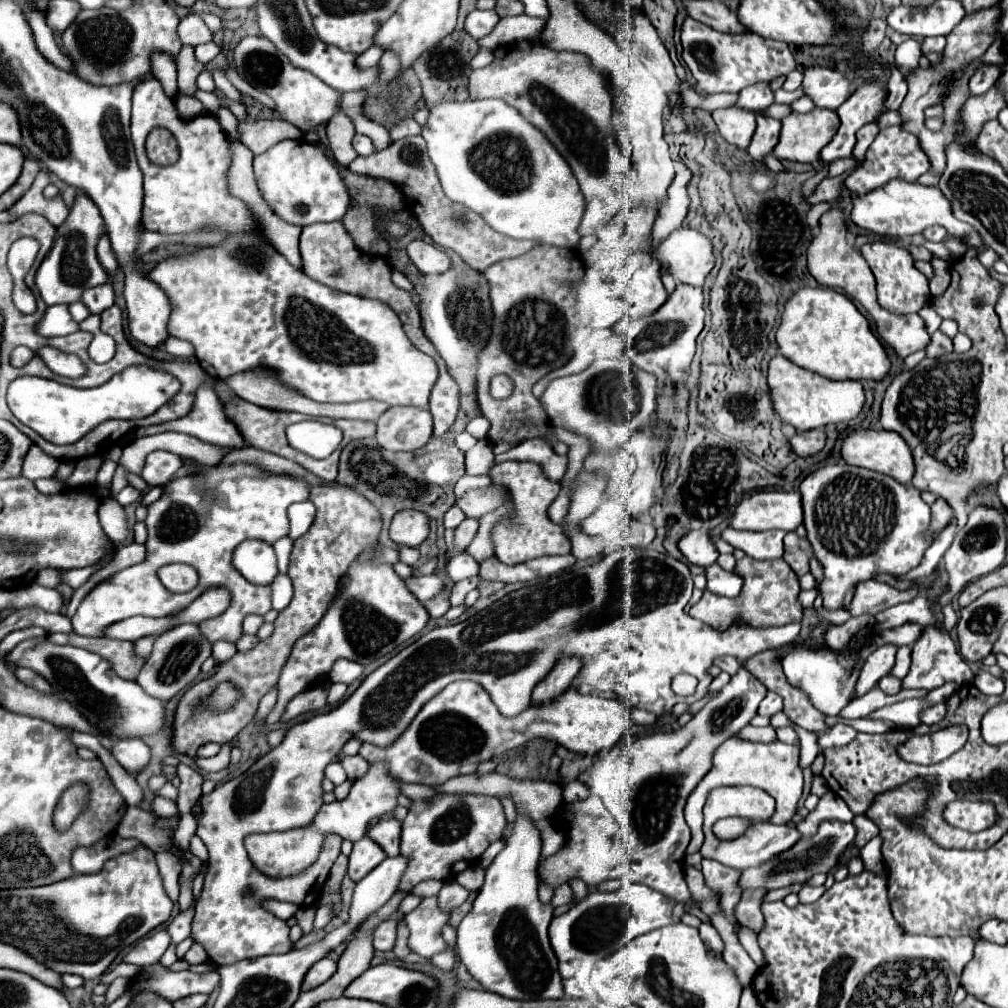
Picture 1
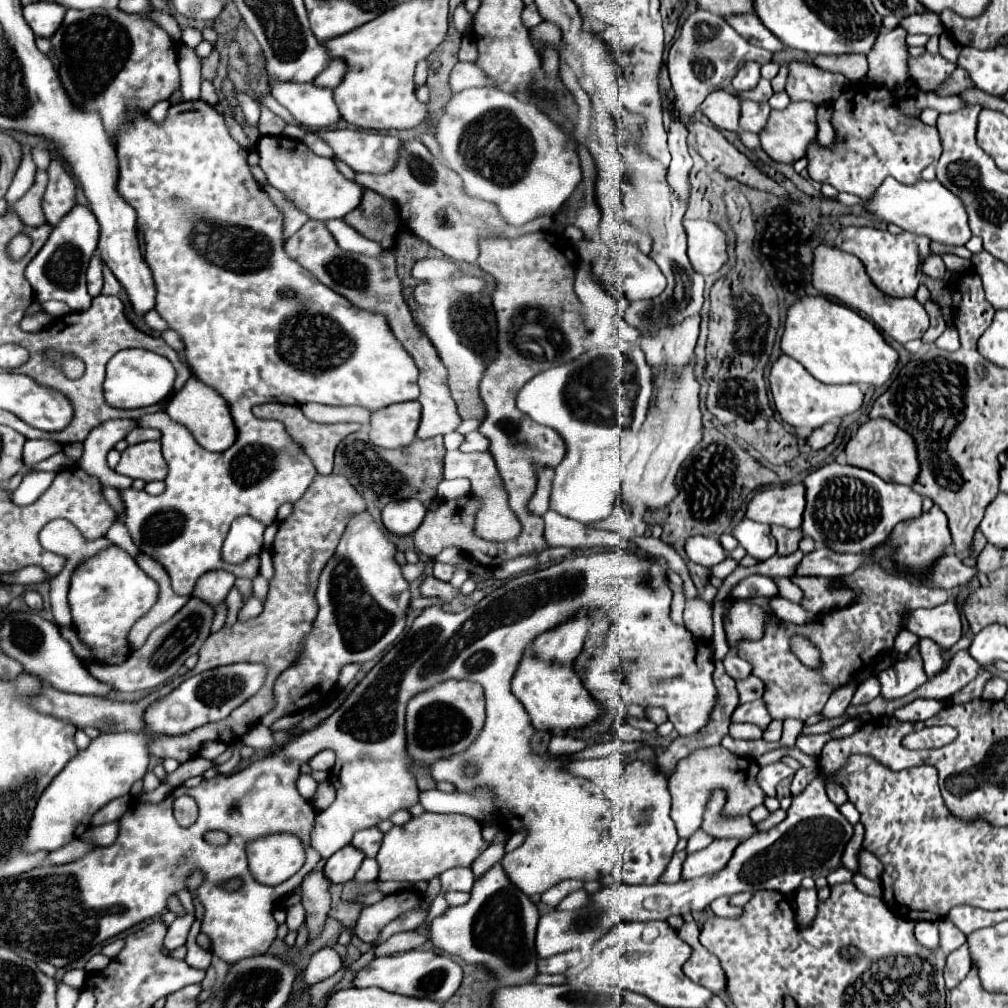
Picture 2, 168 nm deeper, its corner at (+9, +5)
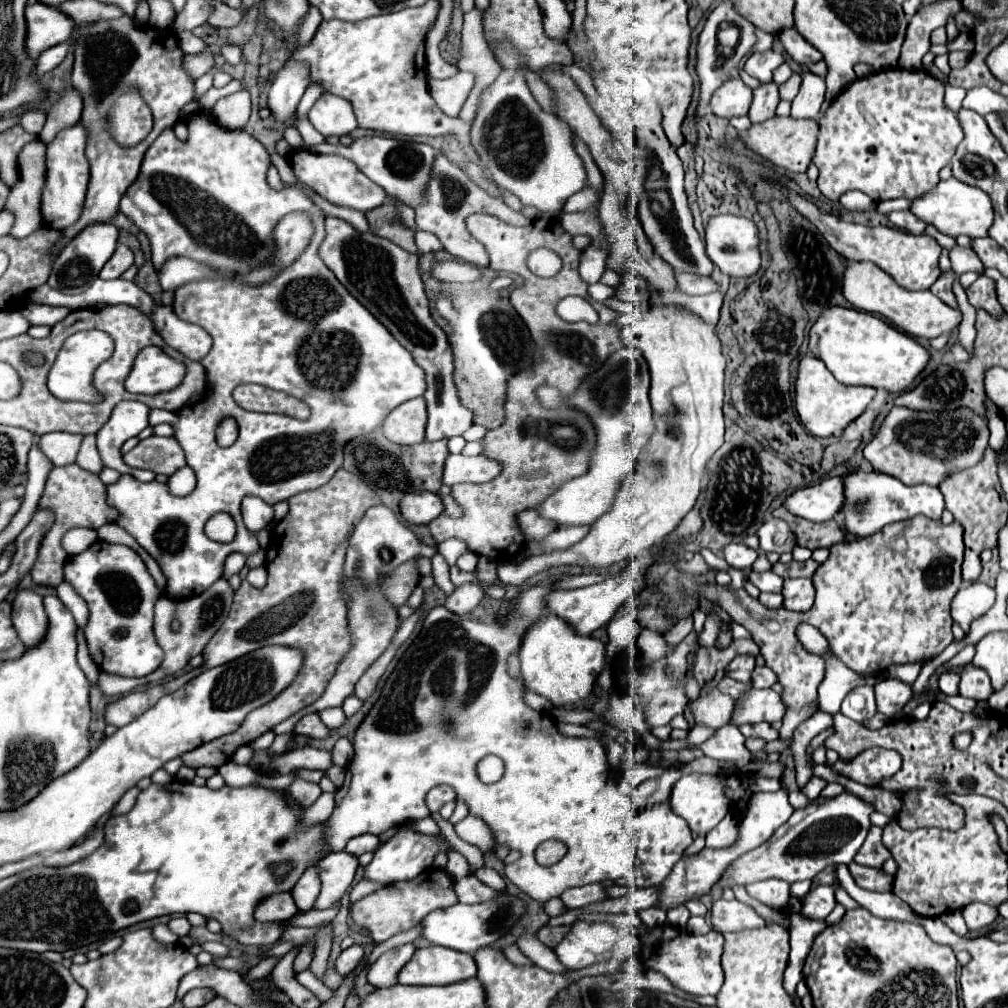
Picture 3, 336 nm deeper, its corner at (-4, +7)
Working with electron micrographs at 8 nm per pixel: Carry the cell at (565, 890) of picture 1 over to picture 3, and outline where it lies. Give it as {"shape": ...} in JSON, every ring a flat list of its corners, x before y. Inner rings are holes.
{"shape":[[586,884,586,886,570,888,570,890,562,892,562,896,560,896,560,900,566,904,566,908,584,908,588,904,596,904,606,898,608,898,608,894,602,884]]}

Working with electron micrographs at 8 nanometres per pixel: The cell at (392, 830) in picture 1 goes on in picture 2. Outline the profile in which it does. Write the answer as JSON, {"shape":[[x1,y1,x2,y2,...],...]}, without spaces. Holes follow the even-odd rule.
{"shape":[[373,826,373,828,367,828,367,830,357,832,353,836,353,840,351,840,351,846,355,846,357,850,361,850,369,858,375,858,377,848,381,846,381,838,383,838,383,834]]}

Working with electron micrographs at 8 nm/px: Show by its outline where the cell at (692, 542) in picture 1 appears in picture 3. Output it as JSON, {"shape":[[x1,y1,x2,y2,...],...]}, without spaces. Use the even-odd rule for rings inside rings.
{"shape":[[728,544,724,550,724,560,732,566,732,568,740,568,746,570,752,566,752,562,758,558,758,554,744,546,744,544]]}

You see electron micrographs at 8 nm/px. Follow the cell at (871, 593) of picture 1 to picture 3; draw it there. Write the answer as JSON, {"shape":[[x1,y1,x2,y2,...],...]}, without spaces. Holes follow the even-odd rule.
{"shape":[[810,578,786,580,782,594,784,594,784,608,806,612,814,604,814,582]]}

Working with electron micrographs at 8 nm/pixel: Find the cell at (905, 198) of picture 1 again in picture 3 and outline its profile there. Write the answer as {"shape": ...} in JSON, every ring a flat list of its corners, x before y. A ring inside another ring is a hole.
{"shape":[[956,178,938,182,934,186,934,190,926,192,926,196,914,198,914,202,910,206,910,212,916,218,920,218,922,222,932,224,938,232,948,234,952,238,956,238,960,234,966,234,970,238,984,238,984,236,988,236,988,228,990,228,992,218,994,218,994,210,992,210,988,194,982,192,980,188,966,186,964,182,960,182]]}

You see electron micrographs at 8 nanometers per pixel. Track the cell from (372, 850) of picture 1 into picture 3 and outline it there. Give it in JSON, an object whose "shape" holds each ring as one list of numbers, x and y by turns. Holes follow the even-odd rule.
{"shape":[[330,852,330,856,318,862,318,868,320,868,322,892,314,908,322,910,330,908,336,900,340,900,346,888,352,884,358,870,358,858,350,856,348,852]]}

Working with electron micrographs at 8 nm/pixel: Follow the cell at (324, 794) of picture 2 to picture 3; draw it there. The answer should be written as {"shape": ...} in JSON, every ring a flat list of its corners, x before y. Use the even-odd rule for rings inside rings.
{"shape":[[322,792,320,798,310,808,304,810,302,824,312,826,316,822,326,822,334,810,334,804,336,804,336,792]]}

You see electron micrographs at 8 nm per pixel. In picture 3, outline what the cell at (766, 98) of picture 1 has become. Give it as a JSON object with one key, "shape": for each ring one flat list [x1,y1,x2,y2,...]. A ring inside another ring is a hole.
{"shape":[[768,50,768,52,758,52,758,54,752,54,746,64,744,64,744,70,754,76,756,80,760,80,762,84,764,82,772,82,772,74,774,70,784,62,784,56,780,50]]}

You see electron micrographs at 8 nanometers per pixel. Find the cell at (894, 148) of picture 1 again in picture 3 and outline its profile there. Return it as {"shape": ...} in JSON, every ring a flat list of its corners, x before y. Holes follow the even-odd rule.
{"shape":[[882,70,866,78,854,80,844,88,818,120,820,136,812,162,818,166,818,188,828,200,838,200,848,190,860,190,874,202,900,197,914,200,938,184,938,172,950,164,958,144,962,142,962,128,956,114,944,106,944,86,922,70]]}

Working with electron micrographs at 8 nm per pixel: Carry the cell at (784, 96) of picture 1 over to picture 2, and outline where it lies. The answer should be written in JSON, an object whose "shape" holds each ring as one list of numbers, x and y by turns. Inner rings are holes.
{"shape":[[761,78,755,88,747,90,747,92,735,92,735,94,737,94,739,98,749,98,749,100,755,100,755,102,767,102,767,100,771,98,773,90,771,90,769,80,763,80,763,78]]}

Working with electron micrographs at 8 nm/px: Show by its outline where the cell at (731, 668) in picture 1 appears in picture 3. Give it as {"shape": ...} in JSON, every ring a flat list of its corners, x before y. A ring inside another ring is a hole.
{"shape":[[756,666,752,672,754,688,770,688,776,682,776,674,768,666]]}

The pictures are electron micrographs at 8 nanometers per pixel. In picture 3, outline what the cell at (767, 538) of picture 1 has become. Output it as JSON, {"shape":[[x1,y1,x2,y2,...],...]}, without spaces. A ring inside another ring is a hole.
{"shape":[[768,518,758,530,758,538,760,538,760,548,764,552,778,552,778,554,792,552,796,544,790,526,780,518]]}

